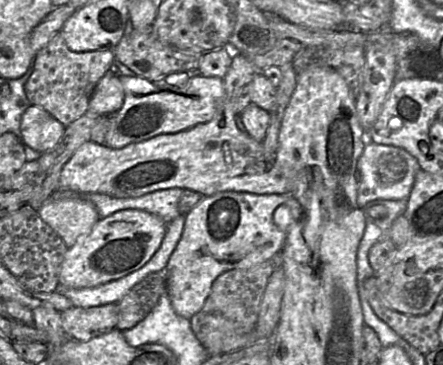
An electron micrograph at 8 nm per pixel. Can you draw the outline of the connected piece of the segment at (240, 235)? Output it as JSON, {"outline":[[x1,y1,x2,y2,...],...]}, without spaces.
{"outline":[[218,192,202,197,201,201,186,213,183,233,165,268,167,295,179,316,190,320,198,313,205,304,214,281,221,274,233,269,251,268,280,254,287,232,276,225,273,216,276,209,290,198,294,197,291,194]]}

